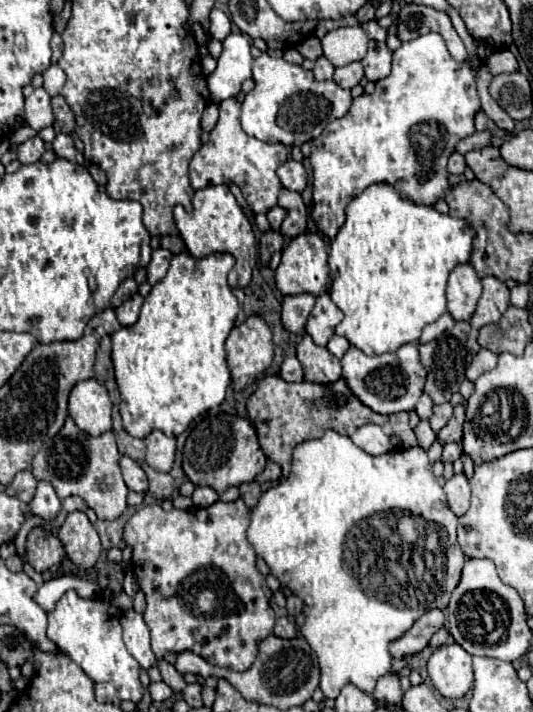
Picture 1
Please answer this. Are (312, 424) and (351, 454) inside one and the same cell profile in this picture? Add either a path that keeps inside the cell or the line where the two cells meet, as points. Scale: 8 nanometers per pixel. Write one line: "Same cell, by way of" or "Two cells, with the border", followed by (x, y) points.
Two cells, with the border (279, 481), (283, 482), (288, 477), (292, 463), (292, 454), (294, 448), (299, 443), (321, 438), (324, 432), (328, 430), (350, 436)

